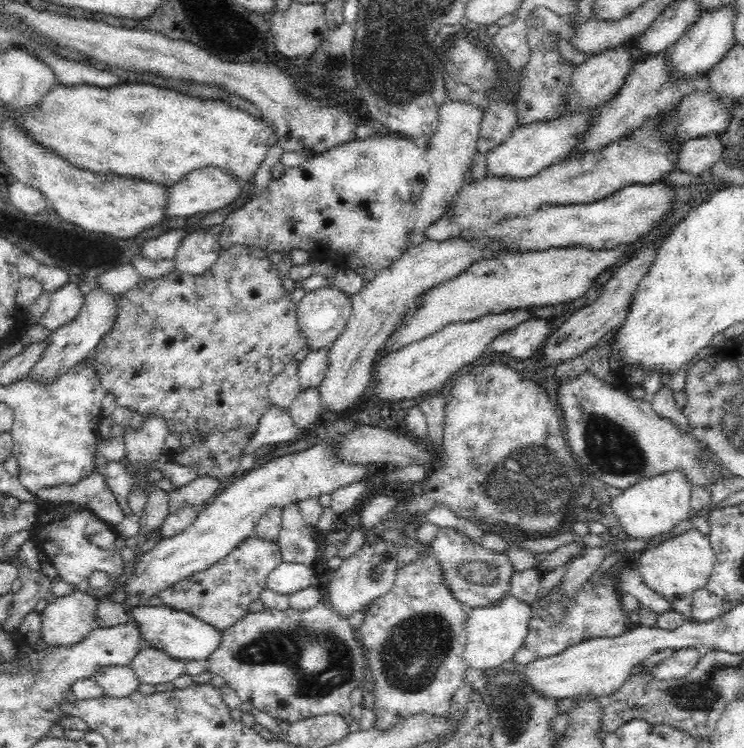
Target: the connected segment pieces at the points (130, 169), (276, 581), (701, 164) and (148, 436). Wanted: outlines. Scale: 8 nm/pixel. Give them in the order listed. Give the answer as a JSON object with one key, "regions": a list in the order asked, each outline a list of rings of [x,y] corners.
{"regions":[[[[56,84],[47,92],[43,98],[42,104],[39,104],[38,110],[26,112],[22,116],[21,128],[26,129],[31,134],[31,138],[41,144],[42,147],[51,148],[55,154],[67,160],[76,168],[86,170],[92,173],[102,173],[104,175],[126,176],[134,179],[160,183],[161,185],[174,184],[180,182],[188,172],[200,170],[200,168],[218,167],[226,173],[234,176],[234,181],[250,183],[255,178],[257,170],[260,168],[262,161],[266,158],[272,145],[277,144],[277,138],[274,128],[261,117],[252,115],[248,110],[234,110],[226,102],[216,102],[216,100],[202,100],[202,98],[186,98],[184,94],[170,92],[166,88],[154,88],[150,84],[124,84],[124,86],[114,85],[110,88],[100,88],[98,85],[75,85],[66,87],[66,85]]],[[[283,562],[269,574],[268,589],[290,596],[314,586],[315,575],[311,565]]],[[[715,134],[684,141],[679,148],[677,168],[699,178],[722,159],[722,151],[720,137]]],[[[161,416],[144,417],[138,428],[124,428],[126,459],[132,464],[150,464],[162,459],[169,431]]]]}

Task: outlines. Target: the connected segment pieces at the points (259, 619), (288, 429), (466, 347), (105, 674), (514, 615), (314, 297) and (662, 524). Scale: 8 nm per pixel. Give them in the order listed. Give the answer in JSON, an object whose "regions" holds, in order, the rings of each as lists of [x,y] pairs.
{"regions":[[[[320,602],[314,606],[314,608],[306,609],[305,611],[298,611],[298,609],[293,609],[289,606],[282,611],[266,608],[259,613],[250,612],[233,625],[230,625],[227,629],[222,630],[221,633],[222,640],[219,647],[215,649],[205,661],[206,670],[212,677],[220,676],[220,678],[223,678],[226,685],[236,692],[237,697],[243,703],[247,702],[252,704],[256,710],[265,712],[278,722],[286,720],[286,722],[291,724],[313,716],[325,715],[326,713],[334,713],[334,715],[342,715],[342,717],[350,714],[350,710],[352,710],[353,706],[352,702],[350,702],[350,692],[358,688],[360,682],[362,682],[362,676],[364,676],[364,672],[366,672],[366,656],[360,642],[356,642],[356,638],[354,638],[357,632],[352,632],[348,619],[336,615],[332,609],[328,608],[328,606],[324,606],[324,602]]],[[[271,404],[262,415],[244,454],[253,454],[261,446],[288,443],[290,440],[302,440],[303,437],[302,430],[293,423],[289,409]]],[[[530,307],[518,308],[517,310],[510,310],[500,314],[486,315],[475,321],[449,324],[424,340],[413,342],[404,348],[400,348],[398,351],[385,354],[383,359],[380,358],[378,368],[376,368],[376,390],[374,390],[376,398],[382,398],[382,400],[408,400],[408,398],[426,394],[430,390],[442,388],[444,382],[447,382],[448,378],[454,374],[454,370],[459,370],[464,364],[470,364],[470,362],[478,360],[478,358],[483,356],[487,346],[498,335],[514,328],[516,325],[522,324],[522,321],[534,318],[534,316],[538,315],[534,314],[534,312],[540,312],[540,310]]],[[[105,666],[98,668],[93,677],[106,697],[122,698],[138,688],[139,680],[129,666]]],[[[510,595],[489,607],[468,610],[468,616],[465,622],[467,642],[462,659],[470,668],[485,671],[513,660],[513,656],[528,634],[532,611],[531,605]]],[[[324,286],[306,292],[297,304],[297,323],[307,339],[310,350],[318,350],[333,344],[338,335],[344,332],[352,311],[350,295],[336,286]]],[[[678,470],[660,476],[642,480],[631,488],[612,499],[613,517],[618,519],[620,530],[628,538],[654,538],[664,533],[671,533],[680,521],[687,520],[693,509],[691,508],[691,487],[685,477]]]]}

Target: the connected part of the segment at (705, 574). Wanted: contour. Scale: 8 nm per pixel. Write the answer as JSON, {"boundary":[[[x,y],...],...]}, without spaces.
{"boundary":[[[688,530],[674,535],[657,547],[644,549],[637,554],[638,572],[647,588],[671,603],[674,610],[682,614],[685,621],[698,623],[692,614],[694,592],[705,588],[714,566],[714,551],[709,537],[698,530]]]}

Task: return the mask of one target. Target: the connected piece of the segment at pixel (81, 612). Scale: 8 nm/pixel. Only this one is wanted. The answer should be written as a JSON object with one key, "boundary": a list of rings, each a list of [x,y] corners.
{"boundary":[[[76,591],[70,596],[56,598],[40,612],[39,638],[48,645],[78,644],[96,624],[96,600],[84,592]]]}

